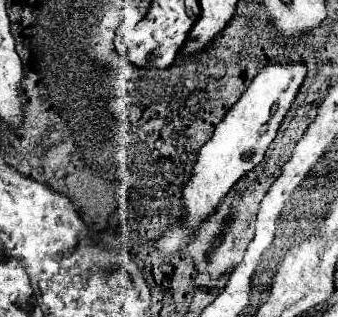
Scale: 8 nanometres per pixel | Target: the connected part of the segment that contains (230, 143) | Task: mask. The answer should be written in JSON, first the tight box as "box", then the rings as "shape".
{"box":[158,65,306,259],"shape":[[[268,65],[264,67],[242,93],[242,97],[232,105],[232,109],[224,115],[220,125],[216,127],[212,139],[200,149],[198,161],[194,165],[192,177],[188,179],[186,187],[182,189],[186,217],[182,219],[180,227],[172,227],[168,235],[158,241],[158,253],[170,259],[182,245],[188,243],[188,235],[192,229],[198,229],[200,223],[210,215],[210,211],[222,201],[228,189],[250,169],[254,169],[274,141],[280,123],[284,121],[286,113],[290,111],[302,83],[306,77],[306,65]]]}

